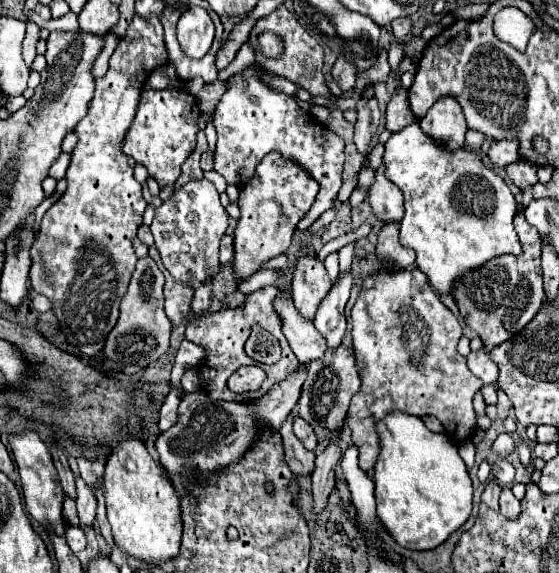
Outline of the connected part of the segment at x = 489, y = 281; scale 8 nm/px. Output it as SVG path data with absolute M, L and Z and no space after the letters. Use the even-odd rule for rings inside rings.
M519 212L515 216L515 230L519 234L523 252L519 256L497 256L485 266L465 274L453 288L461 316L467 326L473 328L487 348L495 348L505 340L517 336L543 306L543 282L541 282L541 238L539 232L527 224Z

